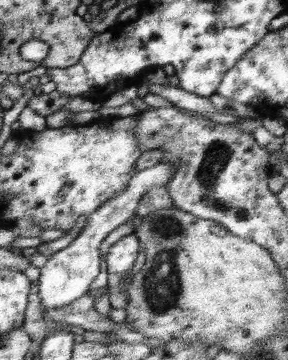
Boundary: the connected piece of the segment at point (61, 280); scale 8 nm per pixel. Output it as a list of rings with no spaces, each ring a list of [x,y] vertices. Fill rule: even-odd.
[[[158,162],[150,168],[136,171],[128,180],[126,187],[120,189],[120,193],[116,193],[104,205],[100,205],[100,209],[96,209],[96,212],[86,216],[86,225],[78,233],[78,236],[66,248],[52,255],[52,258],[48,259],[45,265],[40,268],[40,278],[38,278],[37,285],[42,310],[70,305],[87,295],[95,279],[99,277],[98,272],[102,266],[100,250],[98,250],[102,240],[120,224],[124,224],[129,218],[135,216],[136,209],[139,208],[140,201],[143,200],[144,193],[148,193],[148,189],[152,189],[154,185],[168,186],[172,171],[174,170],[168,164],[162,164],[162,162]]]

